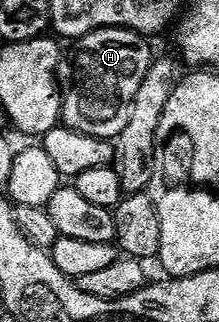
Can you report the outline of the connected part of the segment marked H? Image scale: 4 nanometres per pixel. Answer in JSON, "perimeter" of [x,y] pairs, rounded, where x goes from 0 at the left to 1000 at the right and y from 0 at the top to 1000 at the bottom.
{"perimeter":[[[434,93],[342,134],[347,158],[329,168],[329,270],[306,270],[283,304],[274,363],[288,388],[338,410],[374,410],[393,422],[543,429],[557,398],[594,376],[594,348],[612,323],[612,298],[630,298],[630,273],[648,273],[648,248],[667,248],[667,224],[694,208],[703,165],[671,115],[621,106],[603,93]]]}

